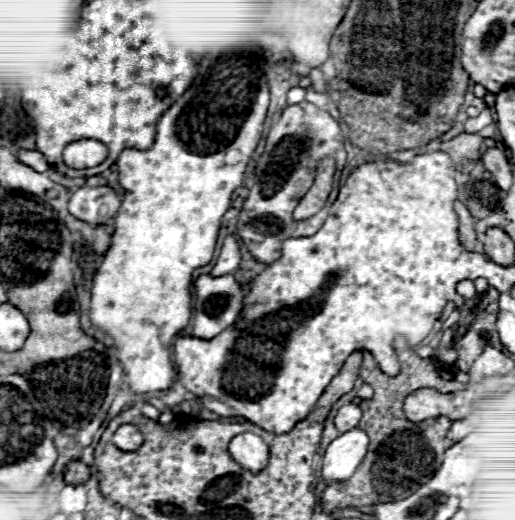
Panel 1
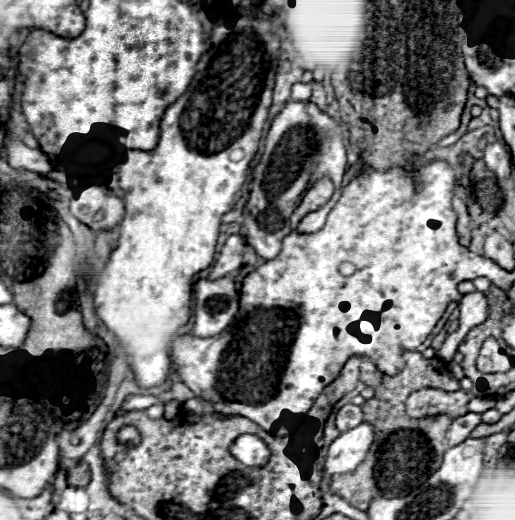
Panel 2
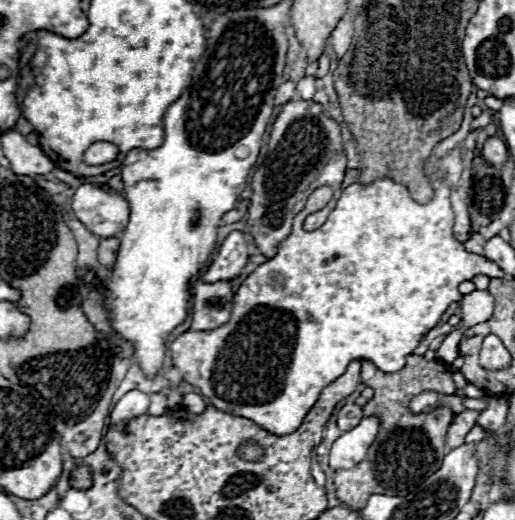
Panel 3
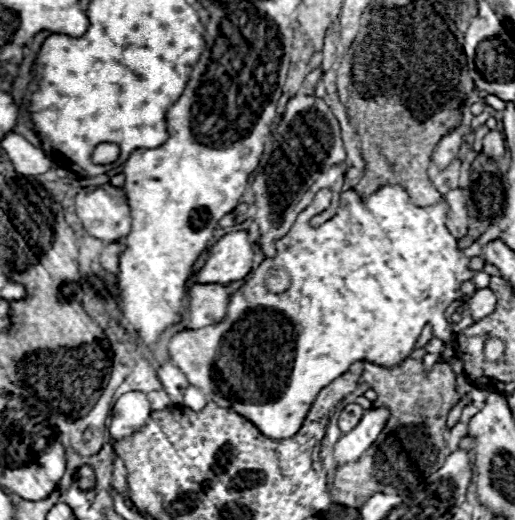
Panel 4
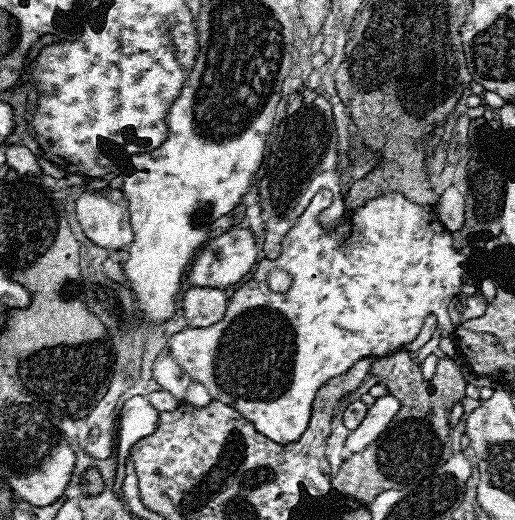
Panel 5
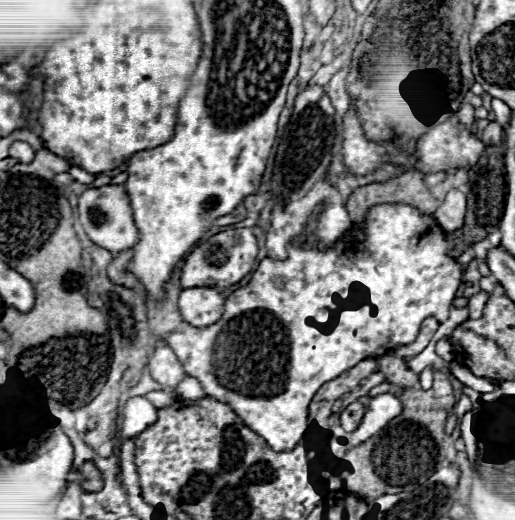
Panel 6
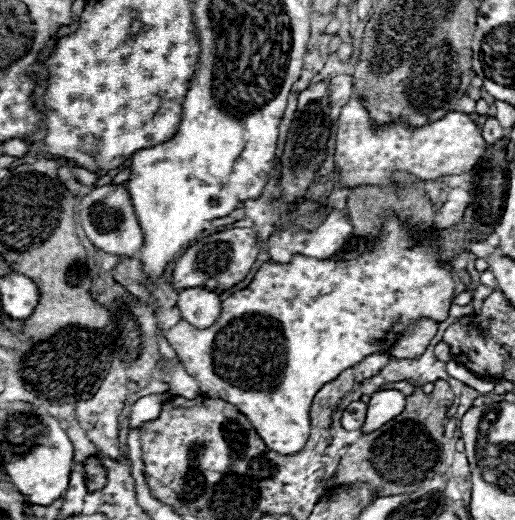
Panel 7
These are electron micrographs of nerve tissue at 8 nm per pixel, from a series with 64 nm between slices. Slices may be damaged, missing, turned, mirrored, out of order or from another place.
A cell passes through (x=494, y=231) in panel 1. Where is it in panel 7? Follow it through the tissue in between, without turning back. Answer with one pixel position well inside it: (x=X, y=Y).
(x=512, y=280)

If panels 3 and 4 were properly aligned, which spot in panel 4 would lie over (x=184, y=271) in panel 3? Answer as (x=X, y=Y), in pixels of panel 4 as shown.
(x=184, y=271)

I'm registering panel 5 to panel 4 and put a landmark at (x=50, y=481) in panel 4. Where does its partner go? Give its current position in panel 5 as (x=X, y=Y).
(x=55, y=486)

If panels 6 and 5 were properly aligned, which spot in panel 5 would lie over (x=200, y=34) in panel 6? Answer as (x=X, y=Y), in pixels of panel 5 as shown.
(x=195, y=35)

